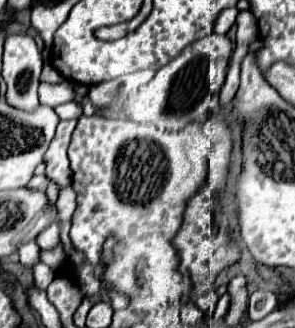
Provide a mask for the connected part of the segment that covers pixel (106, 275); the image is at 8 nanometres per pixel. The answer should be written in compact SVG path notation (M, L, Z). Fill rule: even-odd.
M82 115L72 133L72 143L68 149L72 187L78 193L78 209L72 217L70 239L74 247L82 249L86 259L96 265L98 279L108 279L116 291L122 291L132 299L130 309L134 311L152 311L168 301L178 301L184 297L184 291L192 287L192 281L176 271L178 257L170 241L180 229L188 197L192 197L204 181L216 181L216 191L220 191L224 187L224 177L230 163L232 139L222 115L212 115L204 123L186 125L176 133L168 132L172 131L164 131L152 123L132 123L122 119L116 121L114 129L112 121L100 115ZM108 235L116 235L118 243L114 247L114 263L104 269L100 263L100 253Z

